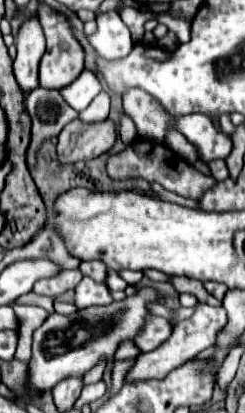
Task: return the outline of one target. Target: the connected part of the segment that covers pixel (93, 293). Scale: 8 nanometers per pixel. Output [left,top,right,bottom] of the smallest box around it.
[76,275,114,309]

